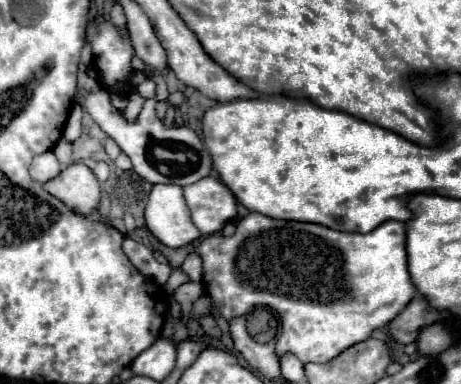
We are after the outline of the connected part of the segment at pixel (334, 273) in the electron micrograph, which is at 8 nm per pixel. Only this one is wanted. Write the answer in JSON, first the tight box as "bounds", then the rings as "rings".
{"bounds":[194,212,416,364],"rings":[[[252,212],[238,222],[238,230],[232,236],[212,234],[194,252],[202,258],[202,282],[214,304],[214,312],[230,322],[250,314],[256,306],[280,310],[282,332],[276,338],[276,354],[282,358],[286,352],[292,352],[304,364],[326,364],[346,348],[368,340],[374,330],[394,320],[416,294],[406,266],[406,230],[402,222],[394,220],[380,224],[368,234],[352,234],[320,224],[274,220]]]}

